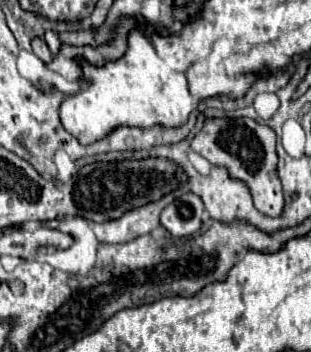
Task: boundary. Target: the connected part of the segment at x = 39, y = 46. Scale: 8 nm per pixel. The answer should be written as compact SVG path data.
M34 37L34 39L32 39L32 51L34 51L44 63L50 63L50 61L52 61L52 53L50 53L50 49L48 49L48 45L44 43L42 37Z

